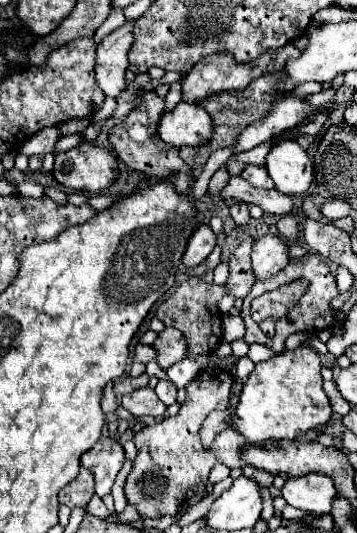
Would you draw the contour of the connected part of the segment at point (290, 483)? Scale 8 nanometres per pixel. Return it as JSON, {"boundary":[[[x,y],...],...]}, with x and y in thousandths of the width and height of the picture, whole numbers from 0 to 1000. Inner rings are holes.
{"boundary":[[[868,887],[835,899],[807,899],[801,910],[790,914],[790,932],[801,936],[807,947],[829,955],[902,966],[902,962],[924,962],[930,936],[941,932],[941,917],[913,891]]]}

